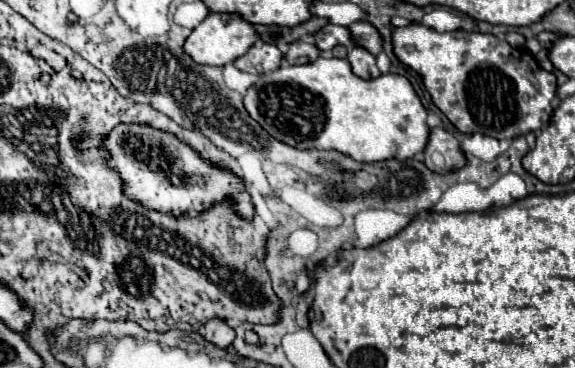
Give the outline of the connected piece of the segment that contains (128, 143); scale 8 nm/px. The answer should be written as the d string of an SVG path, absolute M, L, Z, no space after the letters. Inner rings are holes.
M118 124L116 128L112 128L112 132L108 132L100 140L100 146L108 152L108 168L112 168L120 176L120 182L124 184L124 196L128 196L132 202L138 202L148 210L178 218L186 216L190 210L196 214L204 214L208 212L208 208L230 200L236 216L240 216L242 220L252 220L254 216L254 204L250 204L250 194L244 186L244 180L236 176L230 168L214 166L206 162L202 156L196 156L196 152L192 152L188 144L184 144L170 132L146 124ZM160 154L174 158L174 162L168 164L170 174L162 170L152 170L150 158ZM178 172L186 176L184 184L180 186L178 180L182 178L178 176Z

